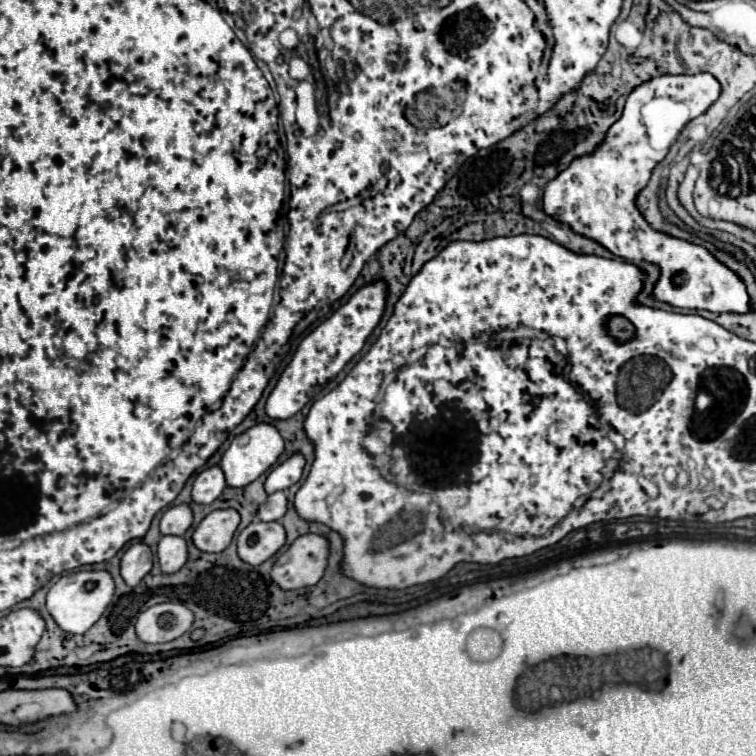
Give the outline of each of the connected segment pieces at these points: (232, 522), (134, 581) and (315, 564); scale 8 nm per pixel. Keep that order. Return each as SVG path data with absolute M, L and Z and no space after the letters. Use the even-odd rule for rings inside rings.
M220 509L208 513L194 531L194 545L206 553L224 551L234 537L234 531L240 523L240 515L232 509Z
M138 541L138 543L132 543L124 557L122 557L122 563L120 563L120 575L124 577L124 581L134 587L138 585L144 575L152 569L152 551L150 547L144 543L144 541Z
M308 533L298 537L272 567L272 581L282 589L300 589L316 585L328 565L330 541L322 535Z

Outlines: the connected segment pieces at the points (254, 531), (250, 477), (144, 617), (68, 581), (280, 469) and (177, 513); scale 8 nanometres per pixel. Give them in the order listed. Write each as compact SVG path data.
M254 519L238 535L238 555L250 565L260 565L272 555L276 555L284 543L286 529L282 527L282 523L264 523L260 519Z
M258 423L258 425L250 427L248 431L234 437L230 447L222 455L220 467L226 475L226 483L230 487L244 487L244 485L252 483L254 479L258 479L262 473L266 473L276 463L276 459L280 457L282 451L284 451L284 439L274 425Z
M158 603L146 609L136 623L136 635L144 643L168 643L192 629L194 613L182 603Z
M76 571L60 577L46 595L46 607L66 633L86 633L104 613L114 595L114 579L108 571Z
M294 453L290 459L286 459L284 463L280 463L278 467L274 467L270 471L270 475L266 477L266 493L274 493L280 489L288 489L290 485L294 485L300 477L302 477L302 469L306 465L306 459L302 453Z
M186 503L170 507L160 521L160 533L162 535L184 535L192 525L192 515L194 513L190 505Z

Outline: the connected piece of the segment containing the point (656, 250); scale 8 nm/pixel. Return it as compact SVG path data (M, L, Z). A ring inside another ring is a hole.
M696 73L696 75L660 75L652 77L632 89L632 93L626 99L622 117L606 131L604 139L598 143L596 151L592 155L582 155L572 159L572 163L556 175L556 179L550 179L542 191L542 209L548 217L552 217L558 223L568 225L578 235L596 241L604 249L608 249L612 255L622 257L624 261L648 261L660 267L660 277L650 293L652 299L668 303L672 307L686 307L686 309L708 309L712 313L748 313L752 311L752 299L746 291L746 283L738 273L734 273L730 267L726 267L722 261L718 261L706 247L694 245L686 239L676 239L672 235L664 235L662 231L656 231L650 227L650 223L640 215L640 209L636 207L636 195L648 185L652 169L666 157L670 145L678 139L680 131L688 121L702 115L718 97L720 97L720 81L710 73ZM652 99L666 99L672 101L672 111L664 111L664 127L644 127L640 109L650 103Z

